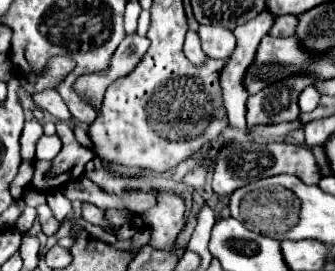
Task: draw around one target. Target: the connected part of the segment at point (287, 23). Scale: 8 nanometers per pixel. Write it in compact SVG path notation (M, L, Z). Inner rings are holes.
M277 16L269 34L271 36L291 36L293 30L295 30L295 16Z

